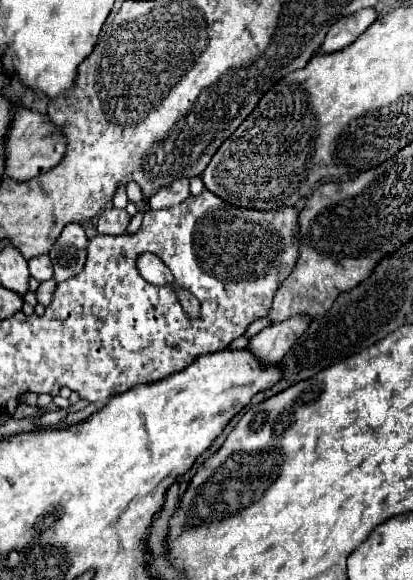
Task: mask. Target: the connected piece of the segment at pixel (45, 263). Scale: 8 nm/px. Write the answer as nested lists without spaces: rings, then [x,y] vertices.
[[[35,256],[29,260],[29,270],[31,270],[31,276],[39,282],[45,282],[45,280],[51,280],[53,278],[53,266],[51,266],[51,260],[49,256]]]

